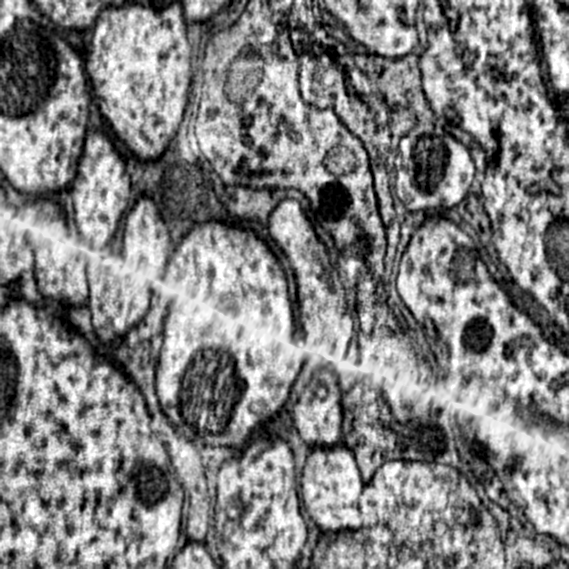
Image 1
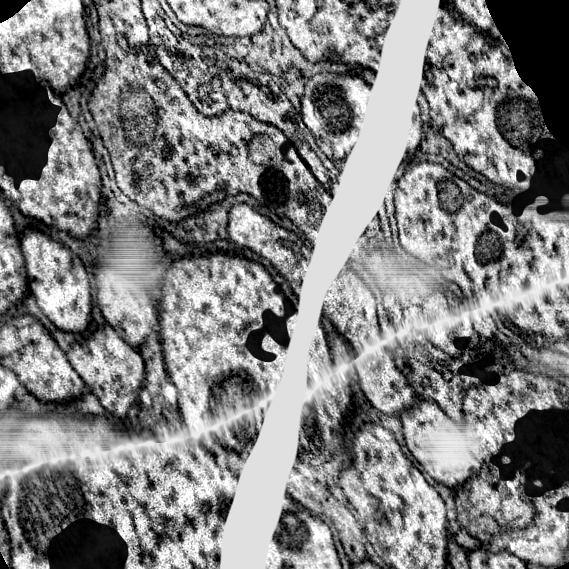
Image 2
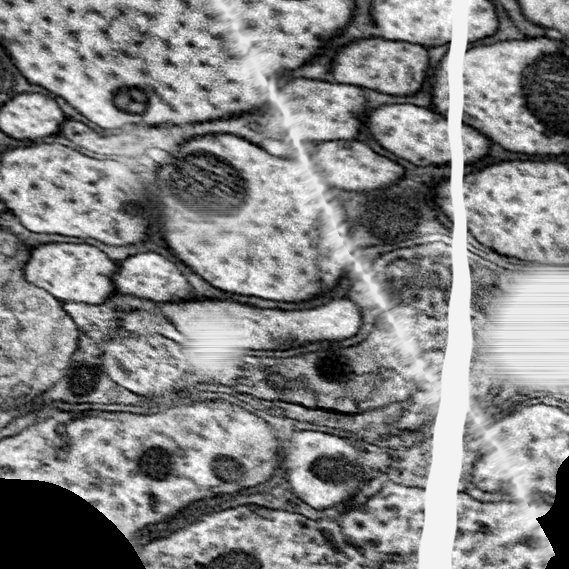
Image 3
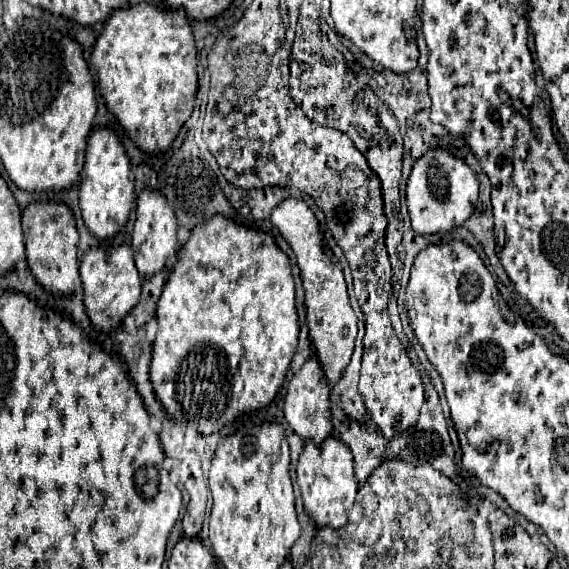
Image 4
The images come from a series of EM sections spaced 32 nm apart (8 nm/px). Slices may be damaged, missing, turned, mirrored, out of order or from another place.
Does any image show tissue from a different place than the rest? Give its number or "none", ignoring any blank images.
none

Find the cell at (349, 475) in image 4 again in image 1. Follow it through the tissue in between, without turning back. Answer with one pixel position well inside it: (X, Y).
(332, 484)

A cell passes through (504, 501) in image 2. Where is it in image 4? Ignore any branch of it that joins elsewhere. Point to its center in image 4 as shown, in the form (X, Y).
(413, 539)

